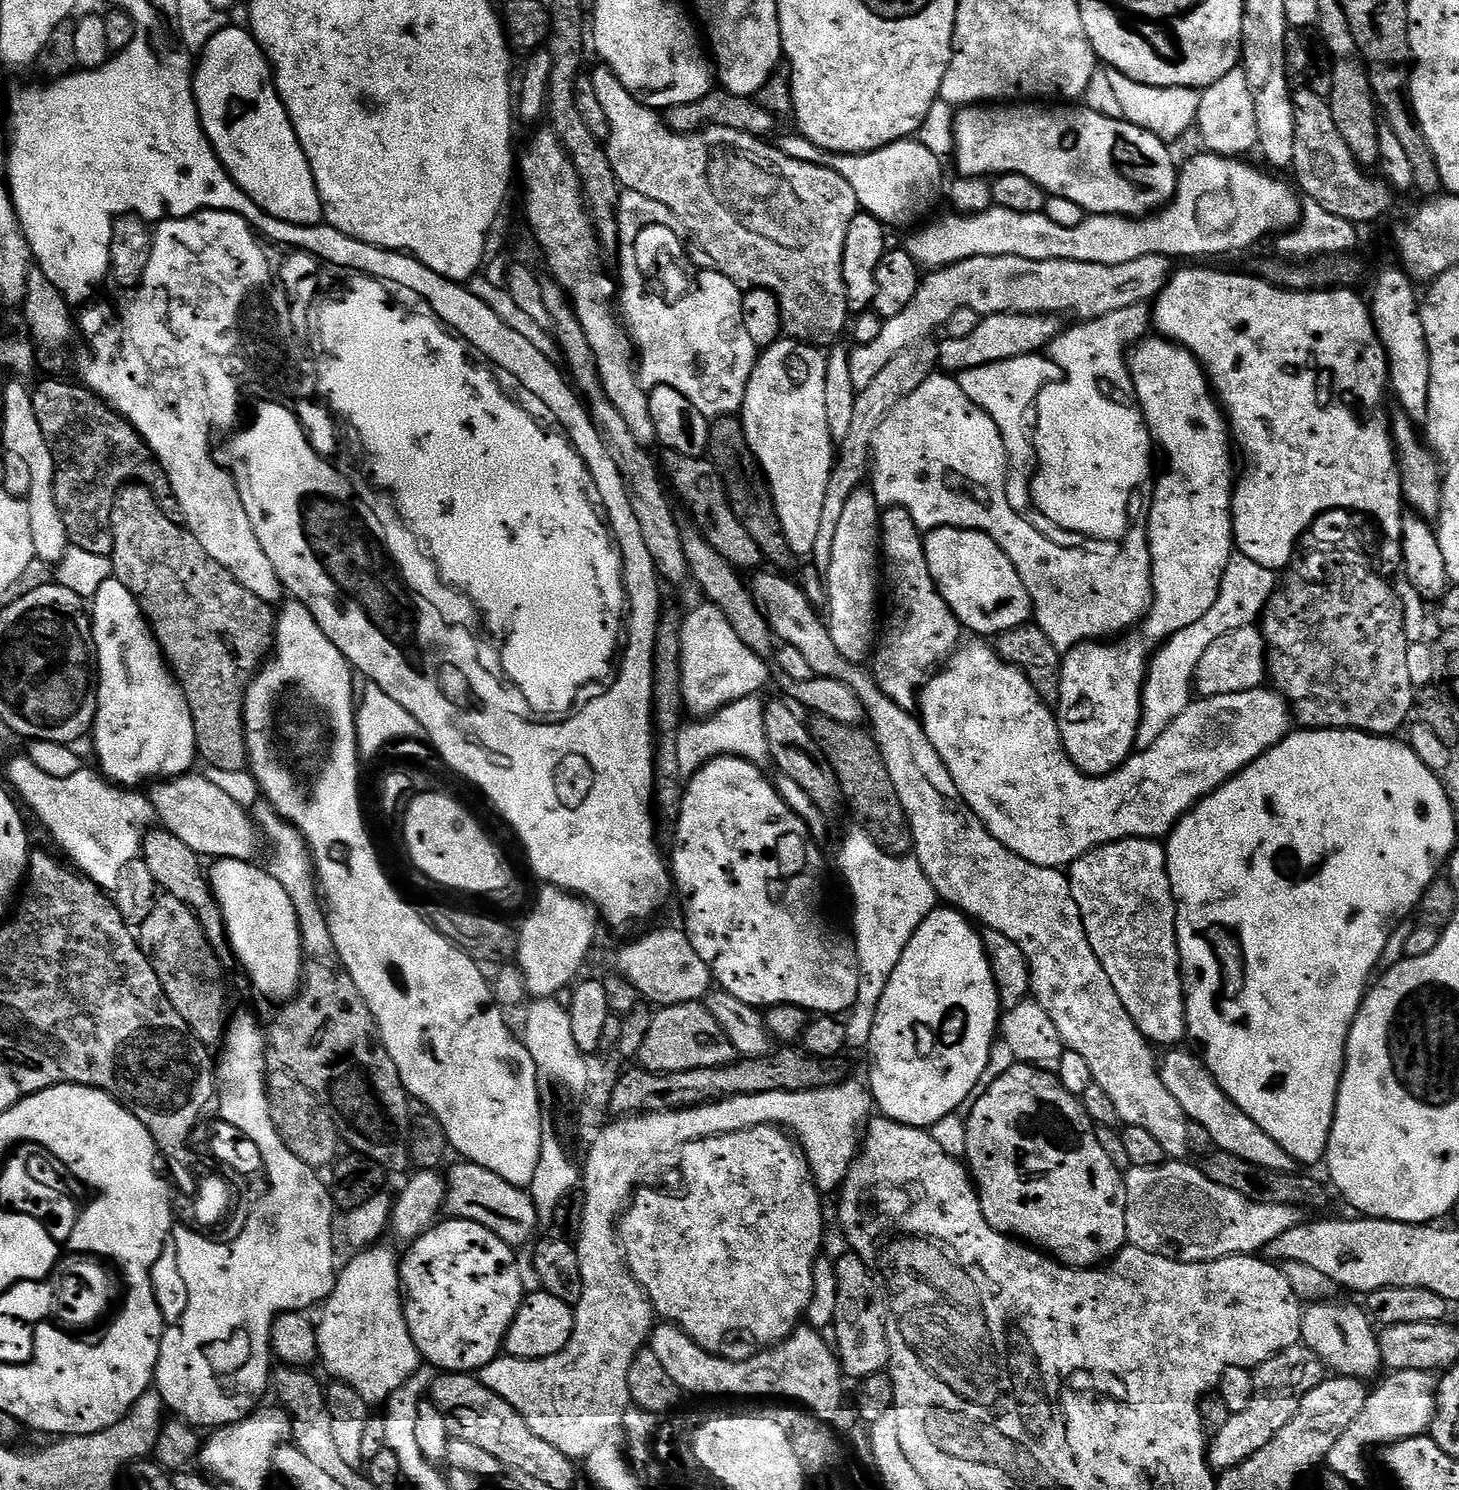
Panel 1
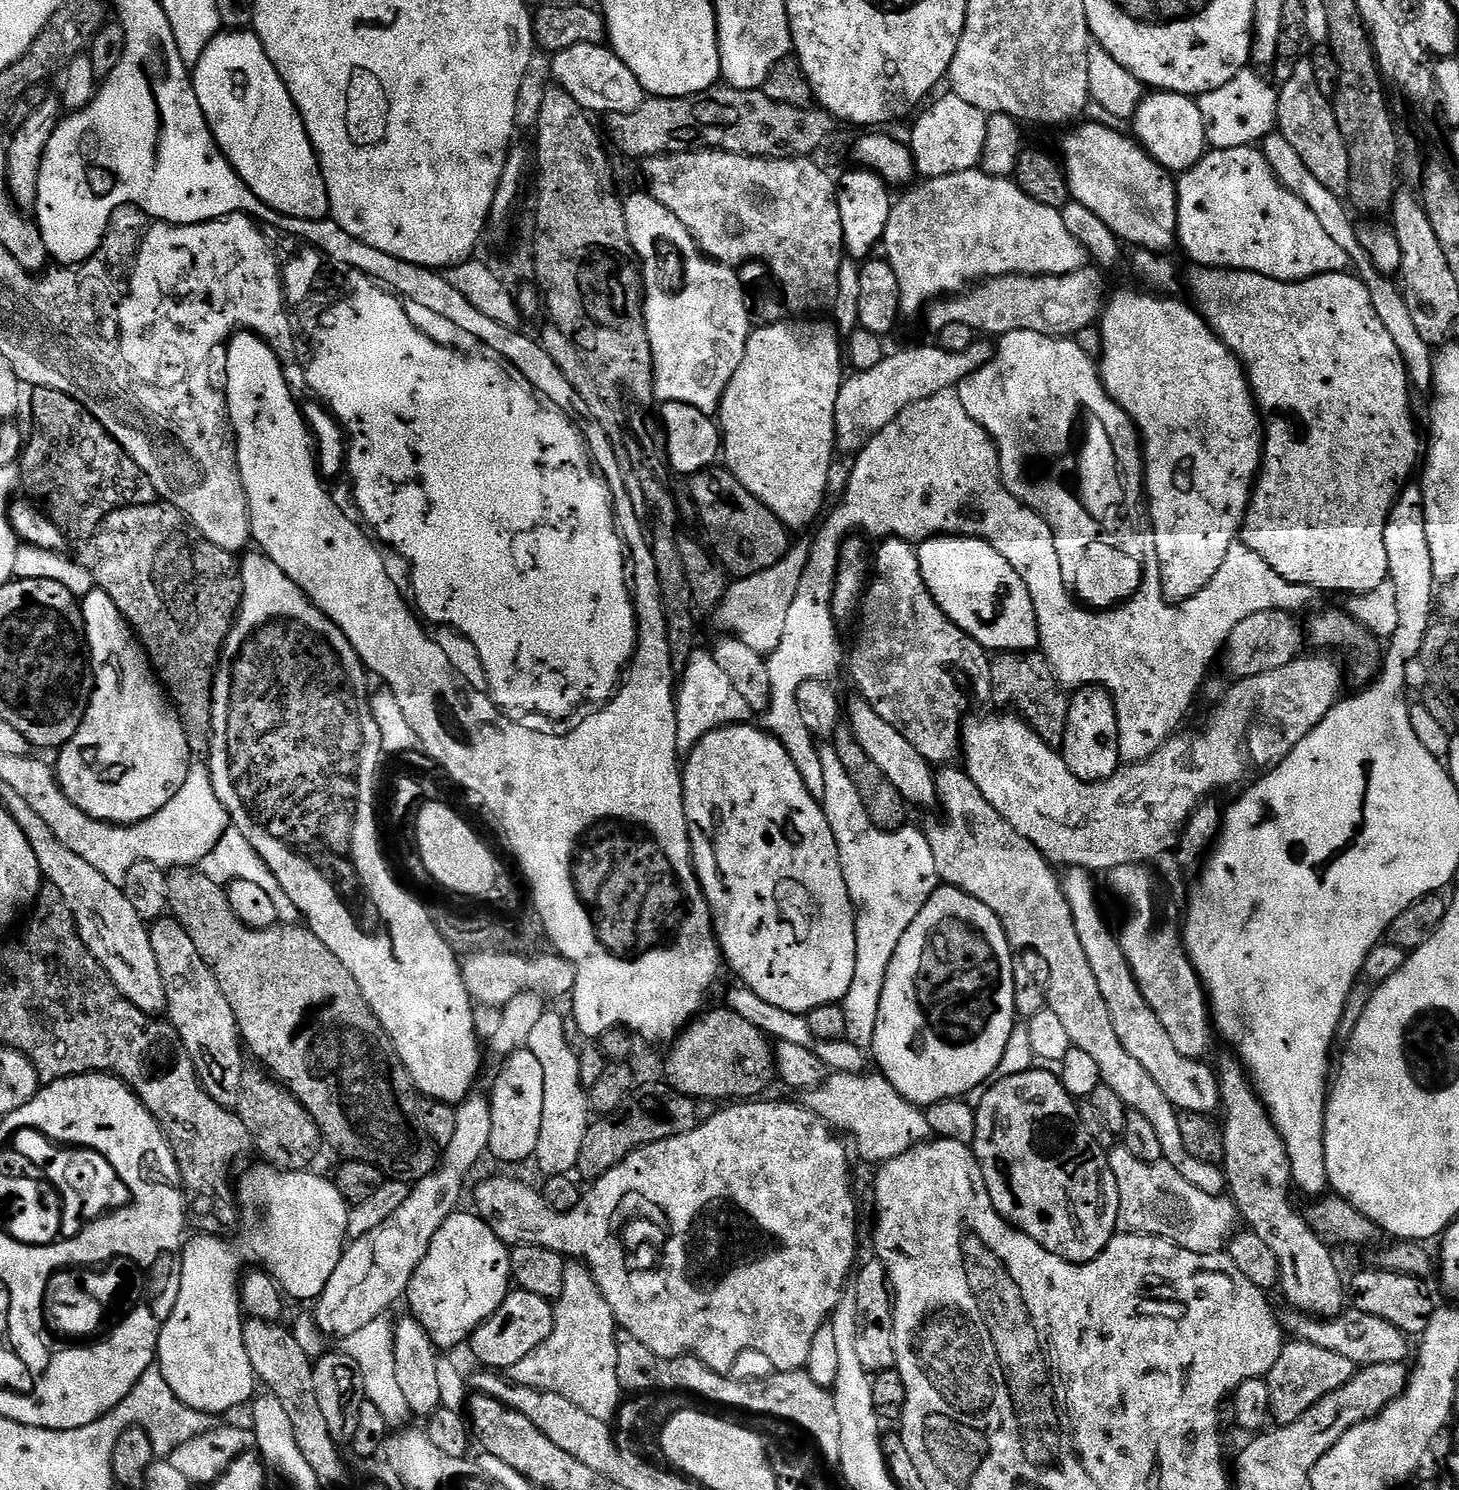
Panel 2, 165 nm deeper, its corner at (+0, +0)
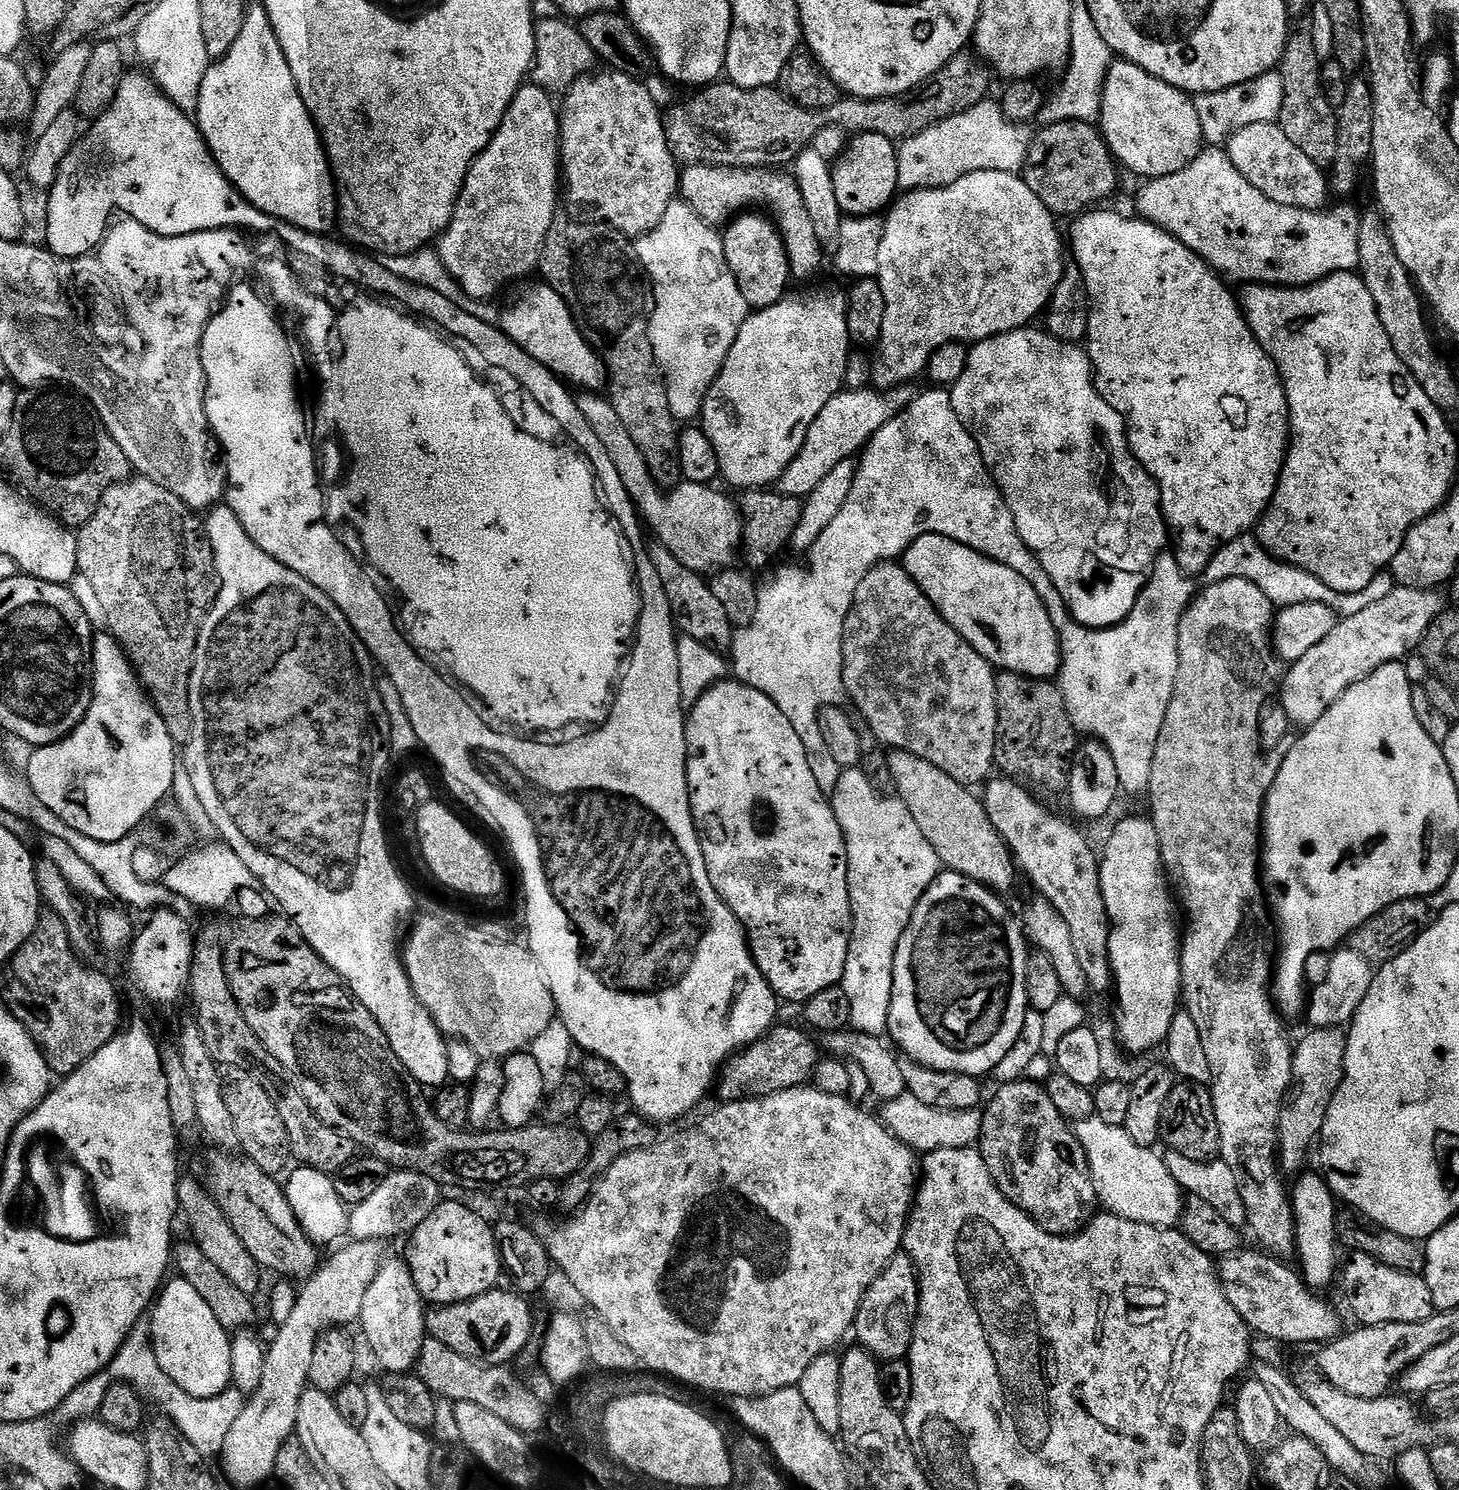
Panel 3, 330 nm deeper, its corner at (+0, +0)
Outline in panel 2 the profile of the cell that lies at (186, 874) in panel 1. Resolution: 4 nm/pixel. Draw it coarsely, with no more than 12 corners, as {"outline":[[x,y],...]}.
{"outline":[[196,866],[171,915],[247,1051],[344,1160],[438,1167],[354,974]]}

